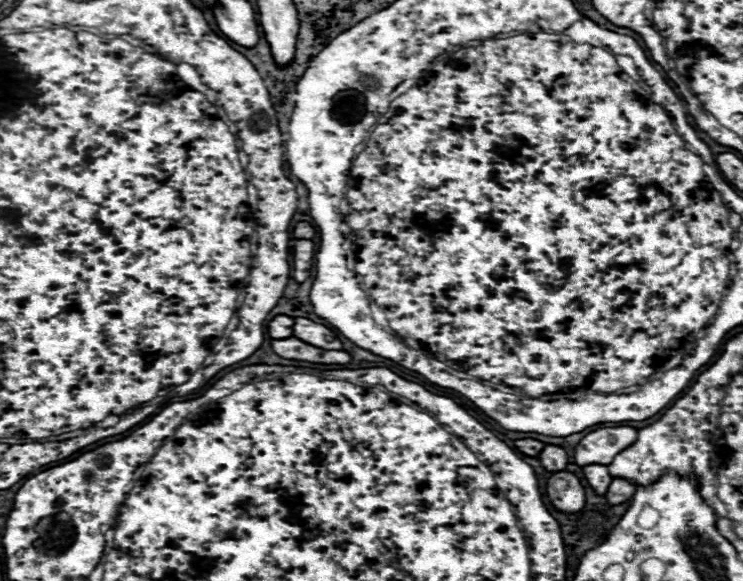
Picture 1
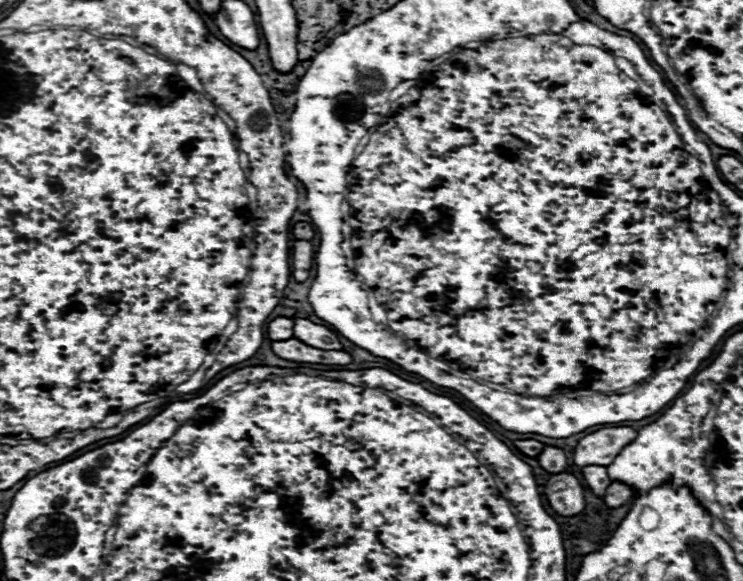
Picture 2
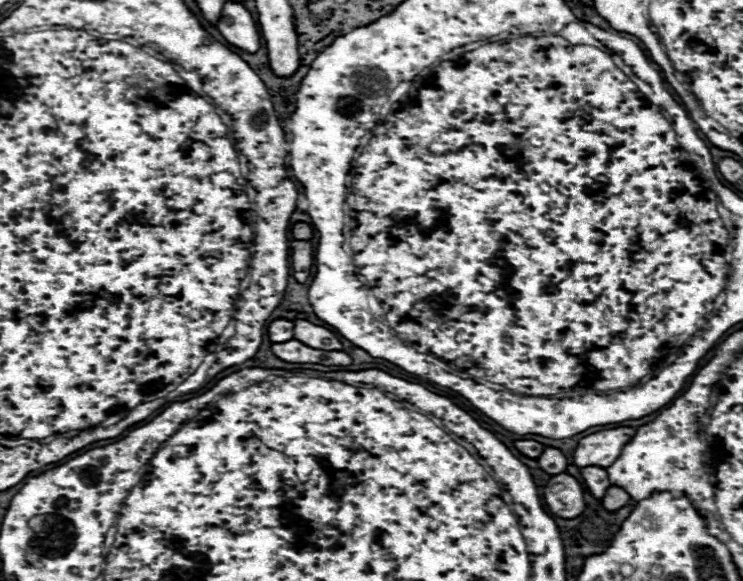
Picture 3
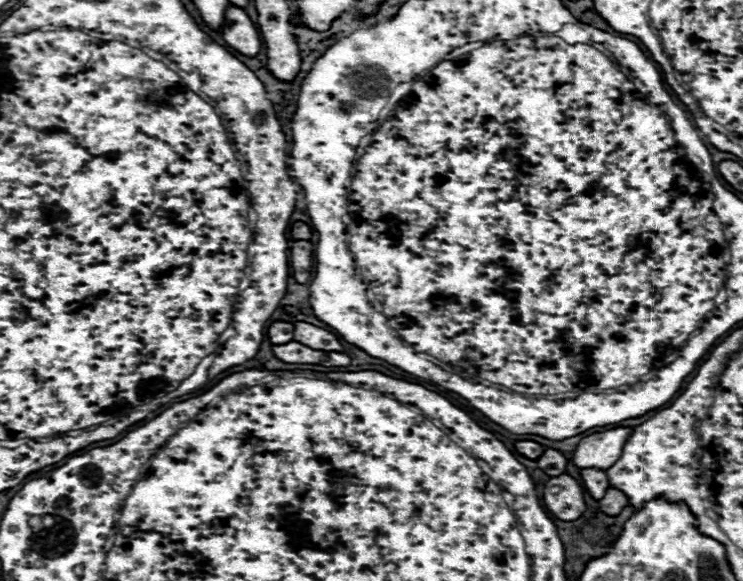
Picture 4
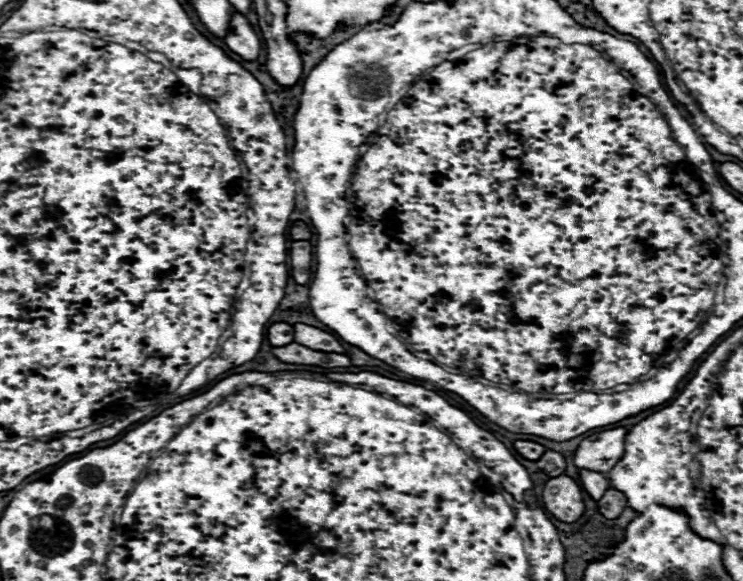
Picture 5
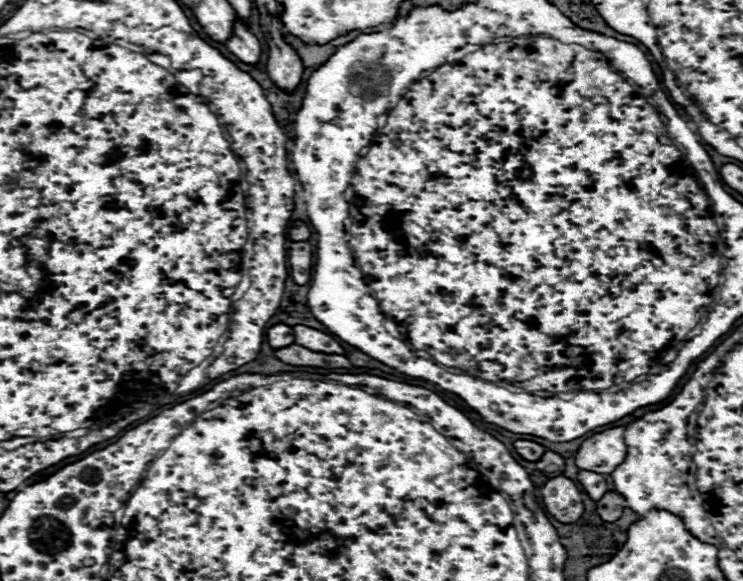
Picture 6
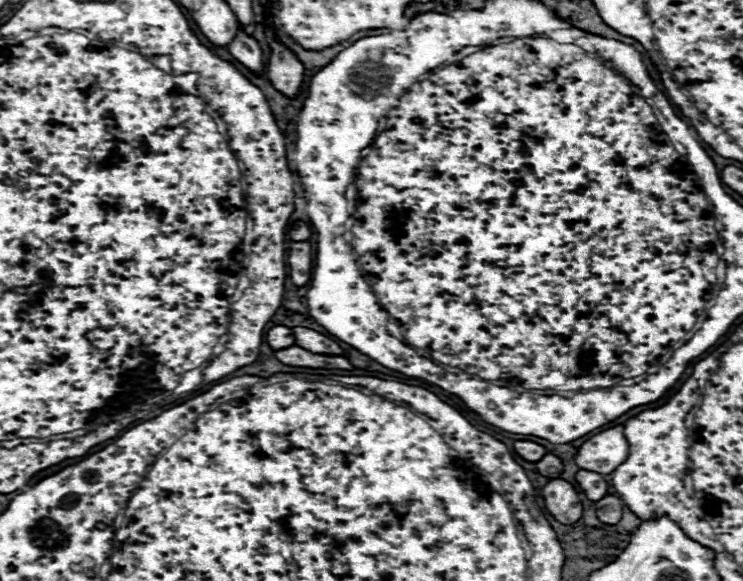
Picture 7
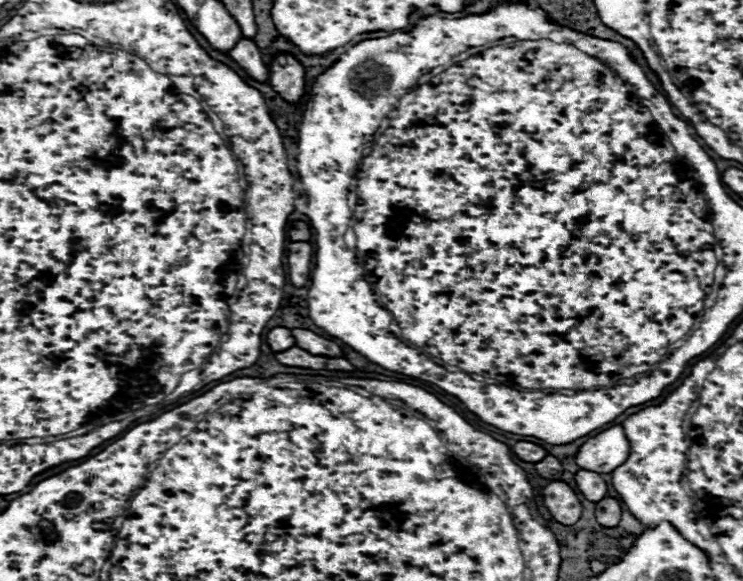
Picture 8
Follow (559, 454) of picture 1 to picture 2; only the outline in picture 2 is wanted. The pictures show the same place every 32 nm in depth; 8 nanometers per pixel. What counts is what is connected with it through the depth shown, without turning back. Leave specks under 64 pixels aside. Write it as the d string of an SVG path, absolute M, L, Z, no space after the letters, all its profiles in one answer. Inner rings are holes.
M546 446L542 450L542 454L538 456L538 462L540 462L540 466L546 472L552 472L552 474L564 472L566 466L568 466L568 460L566 460L564 450L562 448L556 448L556 446Z

